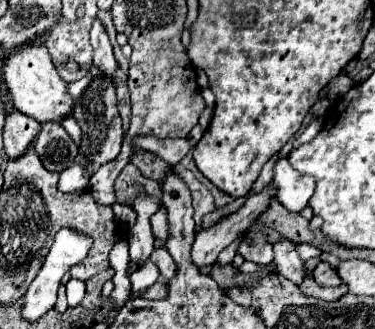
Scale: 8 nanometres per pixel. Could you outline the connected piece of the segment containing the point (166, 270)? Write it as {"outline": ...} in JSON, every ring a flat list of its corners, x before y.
{"outline":[[156,248,156,250,152,252,150,260,158,266,158,270,160,270,160,274,162,274,162,278,164,278,164,280,170,280,170,278,174,276,176,262,172,260,172,256,168,254,168,250,166,250,166,248]]}

